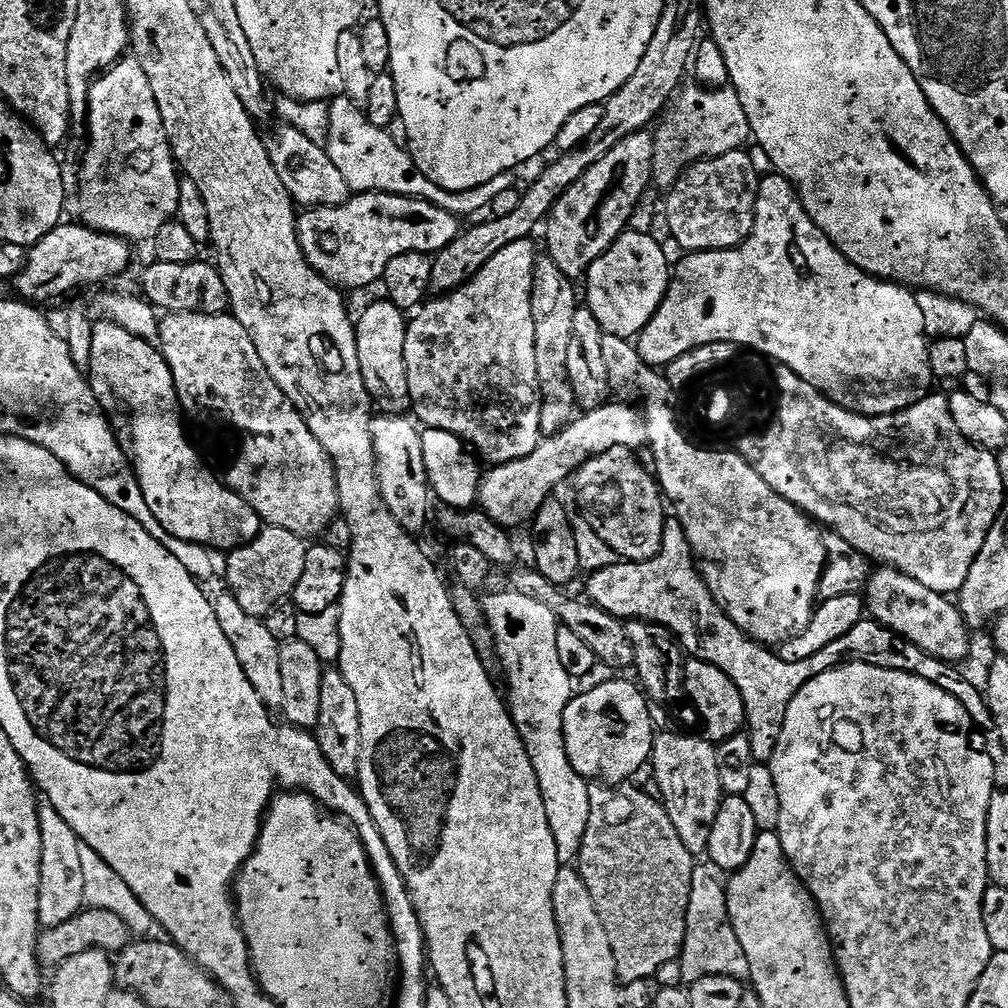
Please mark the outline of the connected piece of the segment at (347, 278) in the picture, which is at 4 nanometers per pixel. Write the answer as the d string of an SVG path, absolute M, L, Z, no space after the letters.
M362 192L354 194L345 204L309 208L299 213L296 221L300 245L311 262L313 270L323 280L329 280L335 288L368 288L372 283L383 281L386 266L390 266L398 254L411 252L440 252L462 231L461 217L434 206L428 200L419 200L413 196L395 196L389 192Z

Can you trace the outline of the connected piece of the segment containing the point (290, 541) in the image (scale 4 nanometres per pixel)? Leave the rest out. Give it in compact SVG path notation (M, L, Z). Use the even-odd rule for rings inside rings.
M271 526L261 527L260 533L250 543L231 549L228 556L228 584L230 594L238 598L238 603L246 614L267 617L267 612L279 600L293 595L298 586L298 578L302 578L302 569L306 567L306 554L309 545L305 537L294 534L290 530L282 530Z

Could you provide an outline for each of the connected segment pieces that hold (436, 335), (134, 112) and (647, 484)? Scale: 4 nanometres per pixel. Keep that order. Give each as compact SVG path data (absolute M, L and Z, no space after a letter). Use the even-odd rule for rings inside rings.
M527 239L502 246L467 284L443 298L436 298L432 305L429 303L416 314L421 316L408 320L406 378L410 382L411 411L416 412L424 428L446 430L460 437L465 445L475 449L481 461L489 460L492 466L526 458L542 439L532 305L538 251L532 243Z
M121 58L116 61L115 64L112 65L111 68L99 73L96 79L92 82L92 89L90 90L90 94L88 95L88 123L86 125L86 145L88 144L88 149L84 152L84 169L80 172L80 212L84 217L82 217L82 223L86 228L92 228L96 232L105 232L106 234L110 234L111 236L120 236L123 240L127 240L129 242L137 242L136 240L148 240L151 241L158 234L158 230L162 230L162 226L166 226L168 221L173 219L177 215L176 211L180 208L180 180L181 177L178 175L178 165L176 160L172 156L172 147L170 146L170 142L168 141L168 135L166 134L166 130L164 129L164 123L162 122L162 114L158 110L158 102L154 96L154 90L150 84L150 78L146 76L146 70L140 64L139 60L135 58Z
M615 448L614 450L606 450L601 456L593 456L586 463L581 466L574 477L574 485L576 484L576 500L580 504L585 504L588 507L588 512L592 516L596 516L600 512L600 500L604 500L604 517L601 520L596 520L592 524L592 528L601 536L603 543L607 547L612 548L616 552L617 557L623 558L628 562L635 562L638 560L649 560L654 558L658 553L660 553L660 547L662 546L662 538L664 537L664 521L666 519L666 513L664 513L664 504L666 508L666 500L660 491L659 483L651 471L648 472L643 468L642 465L636 461L637 453L630 448Z

